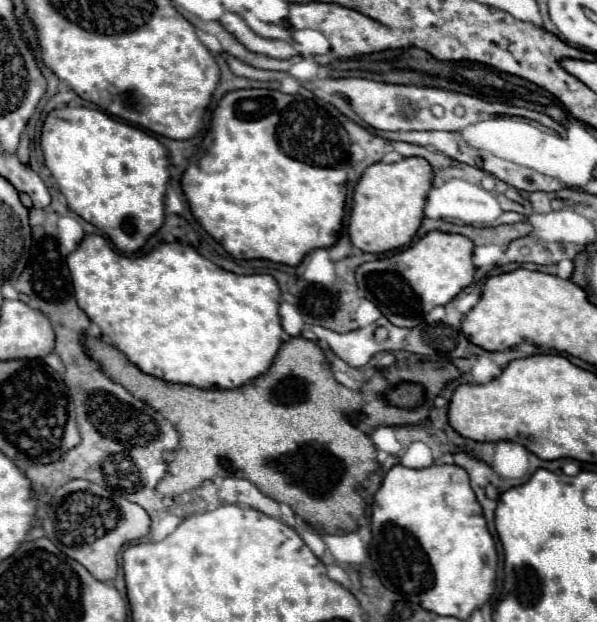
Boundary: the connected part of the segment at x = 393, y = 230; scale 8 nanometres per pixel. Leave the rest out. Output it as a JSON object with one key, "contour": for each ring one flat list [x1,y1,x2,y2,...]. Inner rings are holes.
{"contour":[[420,157,402,159,398,163,374,163,370,165,354,187,352,209,348,217,350,243,364,253,386,253,404,247,416,235,426,193,432,185,432,169]]}

